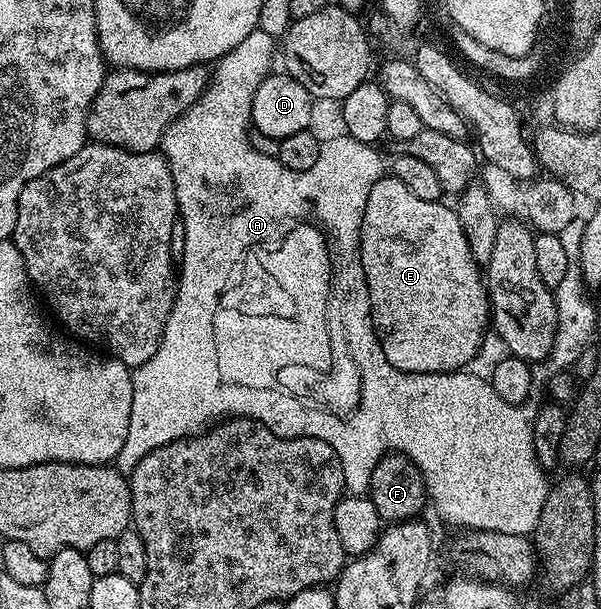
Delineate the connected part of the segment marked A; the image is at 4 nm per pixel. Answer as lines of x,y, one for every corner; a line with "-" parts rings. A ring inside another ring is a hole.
253,29
251,35
247,35
247,39
243,39
243,43
239,43
239,47
235,47
227,55
223,55
220,61
216,62
211,69
211,80
206,84
204,93
198,97
197,102
191,106
183,115
179,115
165,129
165,134
161,136
160,152
165,158
165,162
169,165
169,170
173,176
173,186
175,187
175,199
177,200
177,211
179,218
184,224
184,250
183,257
179,262
179,274
177,282
177,298
173,300
173,310
165,324
165,330
161,336
159,347
155,351
155,355
151,355
151,359
147,359
147,363
136,366
132,370
133,374
133,394
131,395
131,423
127,423
127,439
123,439
123,447
117,456
115,467
121,473
126,475
132,473
134,467
139,463
139,459
143,459
151,451
155,451
164,445
170,445
176,441
181,441
184,437
195,437
199,433
204,433
218,419
250,417
252,421
258,421
260,425
266,425
273,433
279,433
282,437
320,437
323,443
327,443
335,451
335,455
339,459
339,463
343,467
343,479
345,480
346,490
353,495
365,495
369,492
369,480
371,479
371,471
377,466
377,460
386,452
386,450
394,453
401,453
411,463
417,465
417,469
421,473
421,478
425,481
425,492
428,500
431,502
431,509
438,513
443,520
449,525
462,525
462,530
472,531
474,529
482,529
483,531
495,531
503,535
519,535
520,537
529,537
537,528
539,515
543,511
543,503
545,497
549,494
550,486
545,485
546,474
543,472
540,463
535,455
535,443
533,442
533,419
535,416
534,406
526,403
524,405
512,405
507,403
507,399
499,399
499,395
493,389
492,380
476,377
470,371
458,371
455,373
421,373
421,381
405,381
405,385
401,385
401,389
393,389
393,385
389,385
389,389
381,389
381,397
385,397
385,401
389,401
389,405
385,405
385,409
389,409
389,413
393,413
393,401
397,401
397,421
401,421
401,425
393,425
393,429
397,429
397,433
393,433
393,429
389,429
389,433
385,433
385,429
378,427
377,429
365,429
365,437
361,437
361,433
357,433
357,441
365,441
365,445
357,445
357,441
353,441
353,437
349,437
349,433
344,433
344,429
349,429
346,414
340,412
335,417
335,425
321,430
323,421
319,416
329,417
332,415
335,402
331,399
320,399
315,397
301,396
300,388
328,388
330,384
328,377
333,377
333,365
337,365
337,361
333,361
333,340
330,336
331,319
343,311
347,307
347,303
370,303
370,295
367,291
366,276
363,275
363,267
361,266
361,229
363,223
363,211
367,207
367,198
371,195
371,187
377,181
379,170
377,170
377,149
367,143
359,143
359,139
344,135
330,141
322,141
321,154
315,165
305,171
305,177
293,177
293,171
287,167
283,167
283,163
277,160
272,152
260,153
259,150
253,149
253,145
249,142
249,133
251,134
251,103
255,99
255,91
259,91
259,83
263,83
263,79
268,77
273,65
273,45
275,38
267,35
267,31
262,29
-
245,258
253,259
255,268
260,269
265,277
271,277
275,282
274,286
284,291
285,294
293,298
293,305
287,305
289,311
289,324
291,325
291,344
297,348
298,354
305,355
309,353
309,357
313,361
305,361
304,358
298,357
293,363
283,363
283,365
275,365
273,369
267,369
267,383
259,383
259,385
247,385
235,379
229,379
223,371
221,371
221,363
217,363
215,353
219,353
219,343
227,339
229,331
233,329
231,321
239,321
239,313
237,311
245,311
245,319
247,321
257,321
257,317
261,315
261,319
277,319
277,296
273,294
273,289
267,287
264,289
265,281
253,269
245,269

